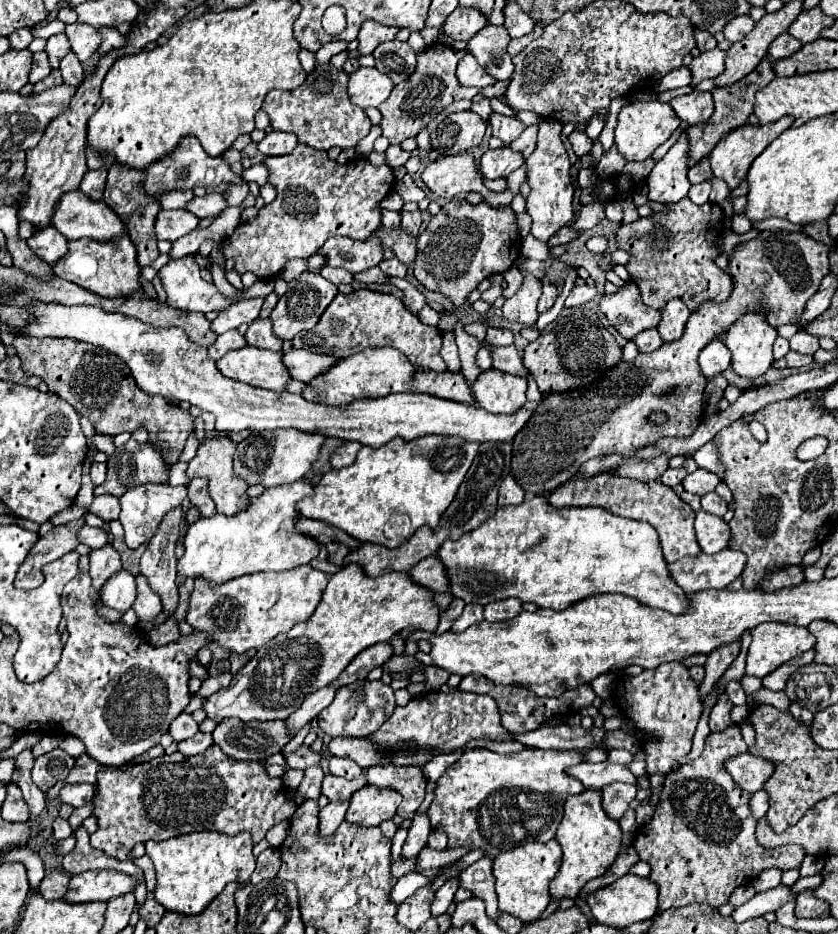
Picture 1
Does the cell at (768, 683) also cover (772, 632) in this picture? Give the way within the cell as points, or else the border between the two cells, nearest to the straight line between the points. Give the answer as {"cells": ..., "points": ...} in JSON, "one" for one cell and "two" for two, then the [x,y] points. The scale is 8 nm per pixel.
{"cells":"two","points":[[763,680],[767,675],[775,671],[777,667],[782,667],[785,663],[790,662],[791,659],[807,651],[814,650]]}

